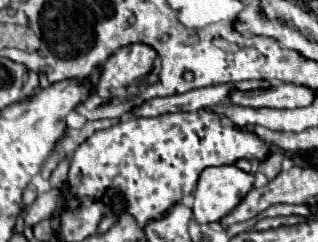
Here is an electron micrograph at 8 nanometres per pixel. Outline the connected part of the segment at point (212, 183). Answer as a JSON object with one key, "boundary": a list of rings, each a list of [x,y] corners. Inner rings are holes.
{"boundary":[[[235,165],[207,167],[193,193],[193,215],[199,225],[217,223],[227,217],[251,191],[255,177],[243,173]]]}

